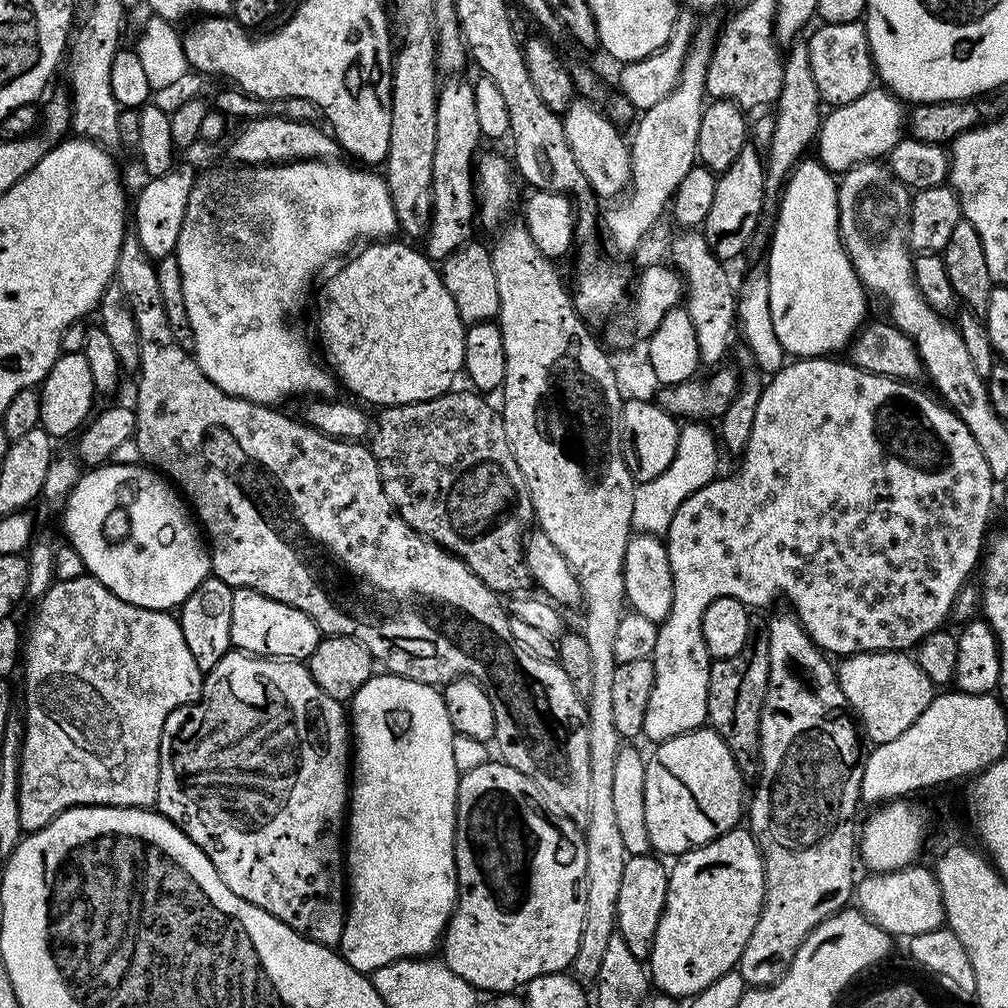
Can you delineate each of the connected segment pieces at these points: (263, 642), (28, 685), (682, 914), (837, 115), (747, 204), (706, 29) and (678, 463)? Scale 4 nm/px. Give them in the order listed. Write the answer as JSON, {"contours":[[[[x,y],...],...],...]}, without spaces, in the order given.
{"contours":[[[[237,588],[230,602],[230,638],[232,648],[250,656],[270,656],[277,660],[307,661],[318,646],[322,634],[302,610],[266,598],[249,588]]],[[[87,574],[53,583],[37,604],[22,640],[24,737],[18,811],[23,831],[42,830],[67,808],[85,804],[151,809],[158,794],[162,726],[173,710],[196,703],[204,688],[205,673],[186,647],[179,619],[168,610],[128,604]]],[[[737,826],[731,832],[722,834],[718,839],[692,848],[671,865],[668,874],[668,893],[666,894],[666,906],[662,910],[662,918],[658,922],[658,930],[652,939],[652,953],[648,955],[647,963],[650,965],[650,980],[656,984],[661,993],[673,998],[693,998],[706,990],[711,983],[717,982],[724,974],[735,969],[742,958],[742,950],[746,950],[746,942],[750,942],[750,934],[754,934],[754,926],[760,917],[760,911],[764,905],[764,859],[760,857],[760,847],[756,845],[756,839],[752,837],[747,827]]],[[[874,86],[862,94],[862,98],[854,98],[849,104],[837,104],[829,112],[832,113],[829,116],[827,113],[820,125],[818,159],[833,174],[843,174],[854,164],[887,157],[906,132],[905,105],[884,86]]],[[[745,146],[742,154],[726,171],[719,173],[714,190],[714,203],[710,206],[710,214],[706,214],[702,231],[710,250],[722,262],[729,262],[735,256],[740,256],[748,248],[756,227],[760,224],[760,211],[764,208],[766,193],[764,190],[764,177],[766,164],[752,146]]],[[[701,23],[692,37],[692,47],[689,48],[684,65],[680,71],[680,81],[662,98],[662,102],[654,102],[654,106],[643,109],[635,121],[636,133],[630,136],[630,151],[632,153],[632,178],[626,195],[608,212],[608,217],[603,217],[602,224],[608,227],[612,240],[620,252],[632,252],[644,240],[644,235],[660,220],[660,215],[665,215],[666,209],[671,205],[672,197],[676,195],[678,186],[692,168],[697,167],[698,157],[698,126],[702,126],[702,114],[706,107],[706,70],[712,58],[712,50],[718,39],[717,29]]],[[[700,422],[685,423],[680,430],[674,462],[670,462],[670,466],[662,470],[658,478],[636,485],[632,526],[637,533],[663,537],[667,533],[678,506],[682,506],[682,502],[686,502],[690,494],[702,490],[717,479],[716,467],[720,464],[722,452],[718,447],[717,433],[713,429],[711,432],[708,428],[711,427]]]]}

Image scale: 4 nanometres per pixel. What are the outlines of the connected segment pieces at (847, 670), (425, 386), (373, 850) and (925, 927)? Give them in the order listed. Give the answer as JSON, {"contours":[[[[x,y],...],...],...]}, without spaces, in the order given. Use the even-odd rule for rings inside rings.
{"contours":[[[[907,651],[859,652],[843,657],[836,668],[842,690],[848,699],[863,735],[872,739],[873,745],[898,738],[930,706],[934,686],[916,665]]],[[[392,238],[361,247],[361,252],[357,251],[349,264],[342,265],[329,278],[320,296],[320,344],[324,347],[324,356],[335,379],[339,383],[341,380],[357,396],[357,401],[365,400],[360,401],[365,405],[432,400],[455,385],[452,383],[464,366],[466,325],[460,319],[458,306],[454,306],[454,298],[450,298],[450,290],[446,290],[443,275],[421,249],[419,252],[398,241]]],[[[374,674],[354,694],[350,701],[350,736],[354,741],[354,763],[350,768],[350,799],[346,813],[346,884],[350,889],[350,903],[344,918],[344,933],[338,951],[354,970],[370,974],[390,962],[424,958],[437,951],[441,943],[452,909],[456,906],[456,795],[462,773],[454,766],[454,735],[450,726],[450,714],[446,714],[446,702],[439,687],[407,680],[405,676]]],[[[919,863],[893,872],[872,872],[861,879],[854,889],[854,904],[872,923],[893,938],[911,938],[930,934],[930,930],[945,927],[942,890],[931,867],[920,868]]]]}

